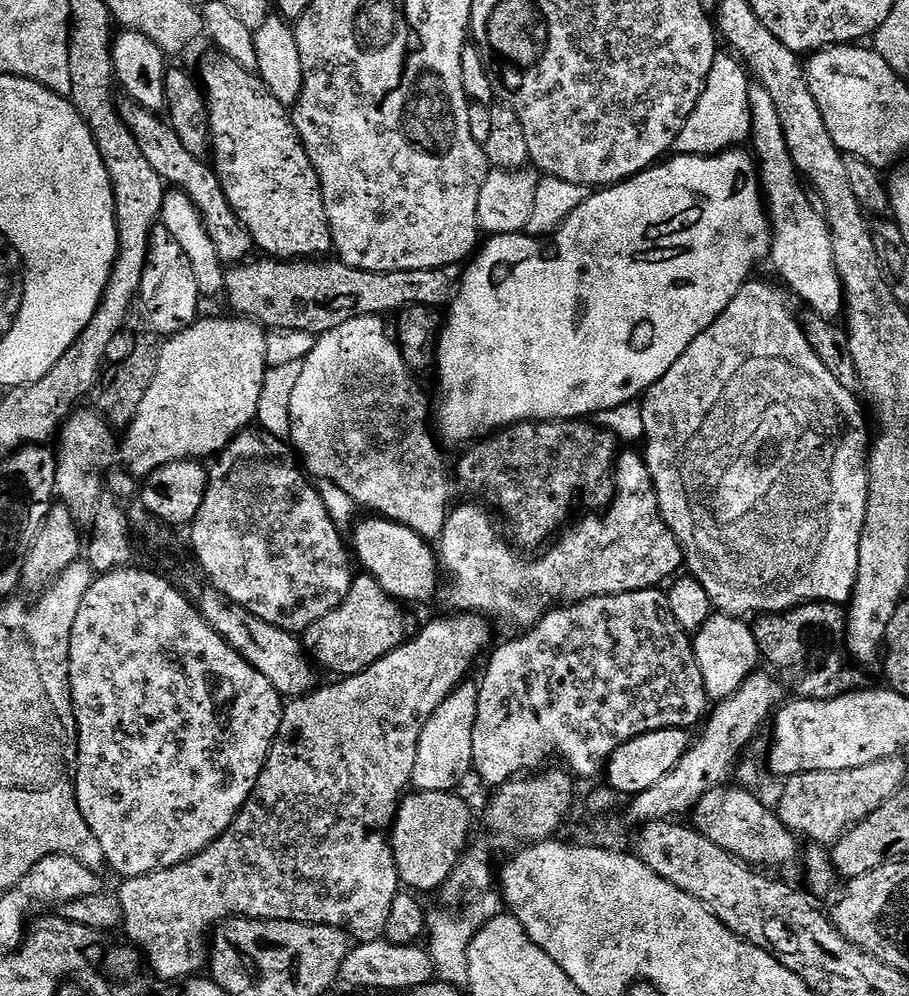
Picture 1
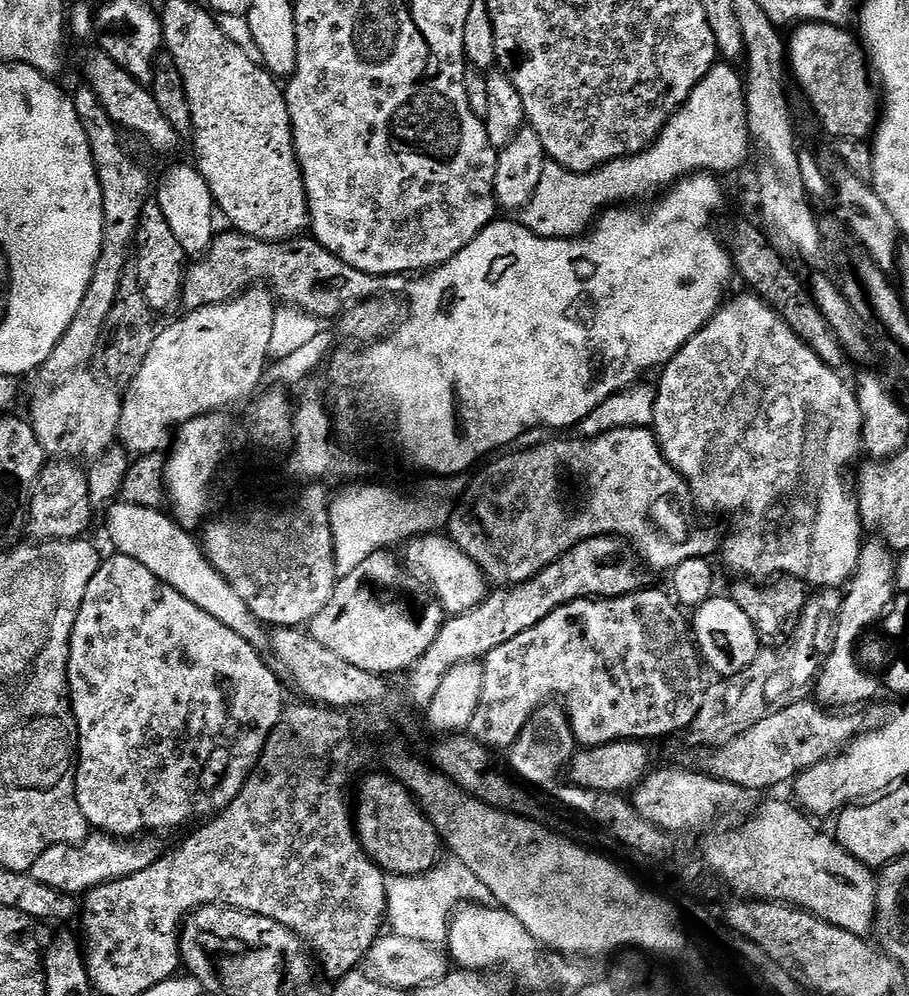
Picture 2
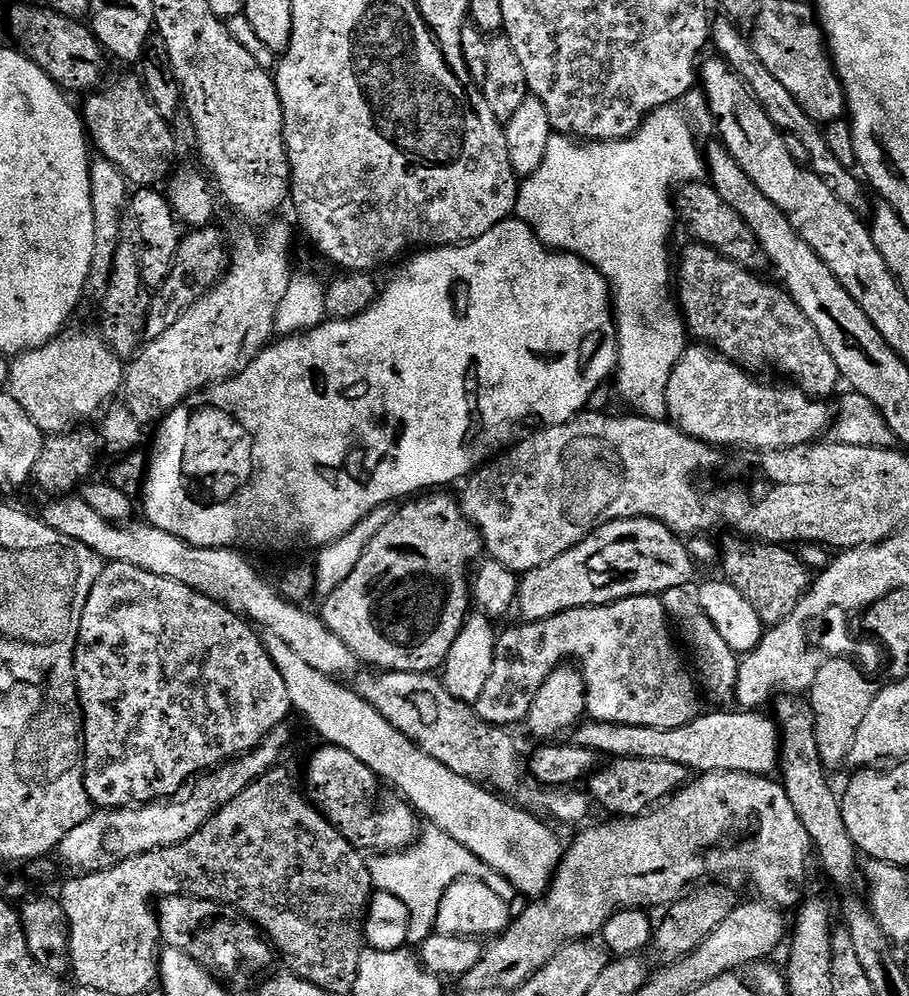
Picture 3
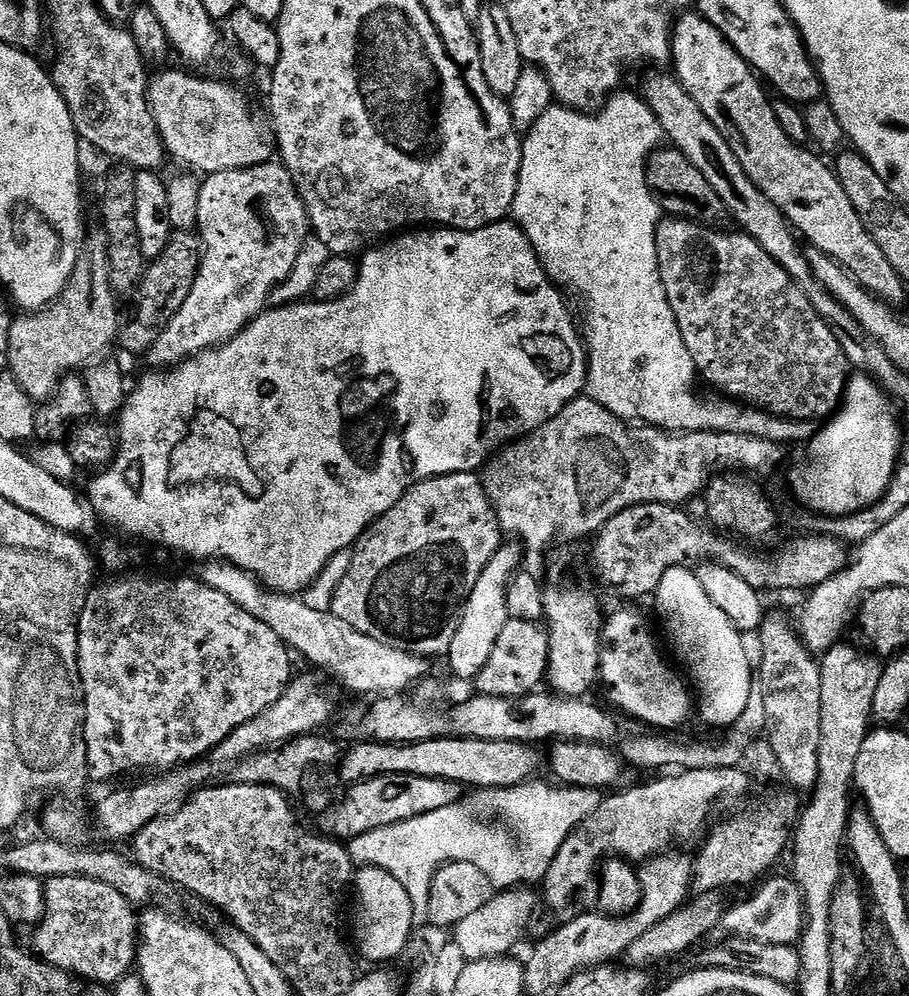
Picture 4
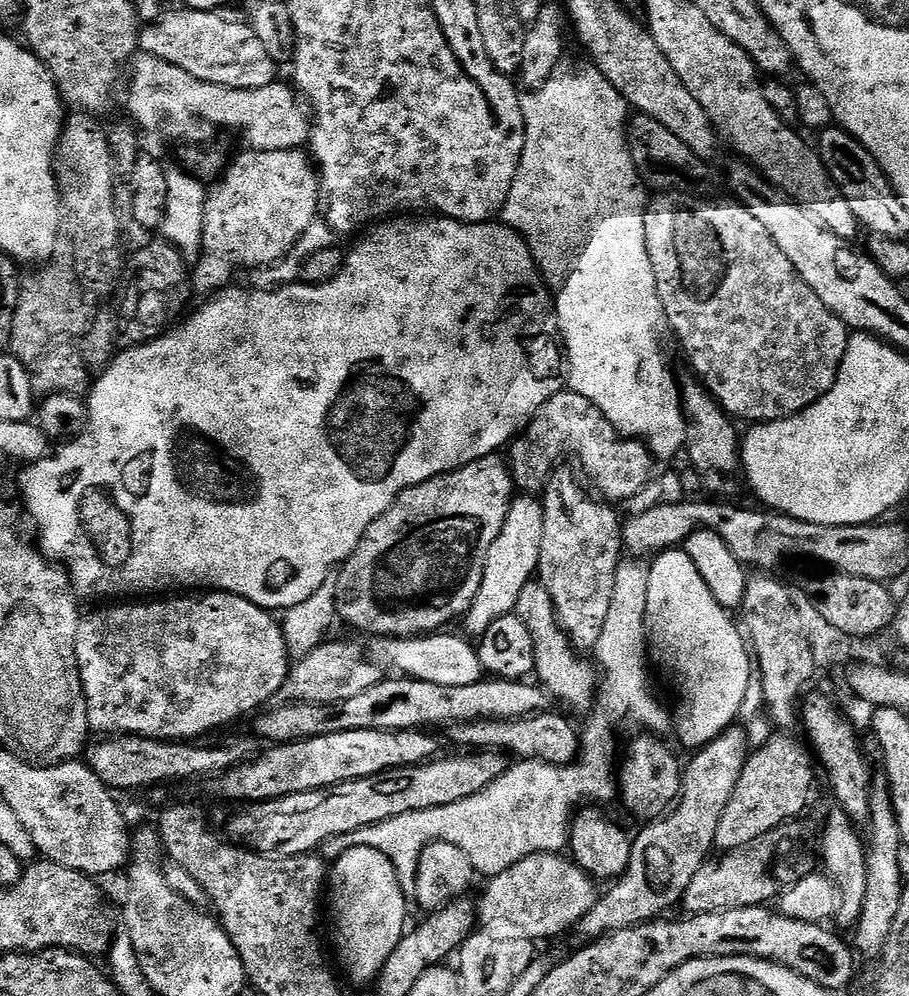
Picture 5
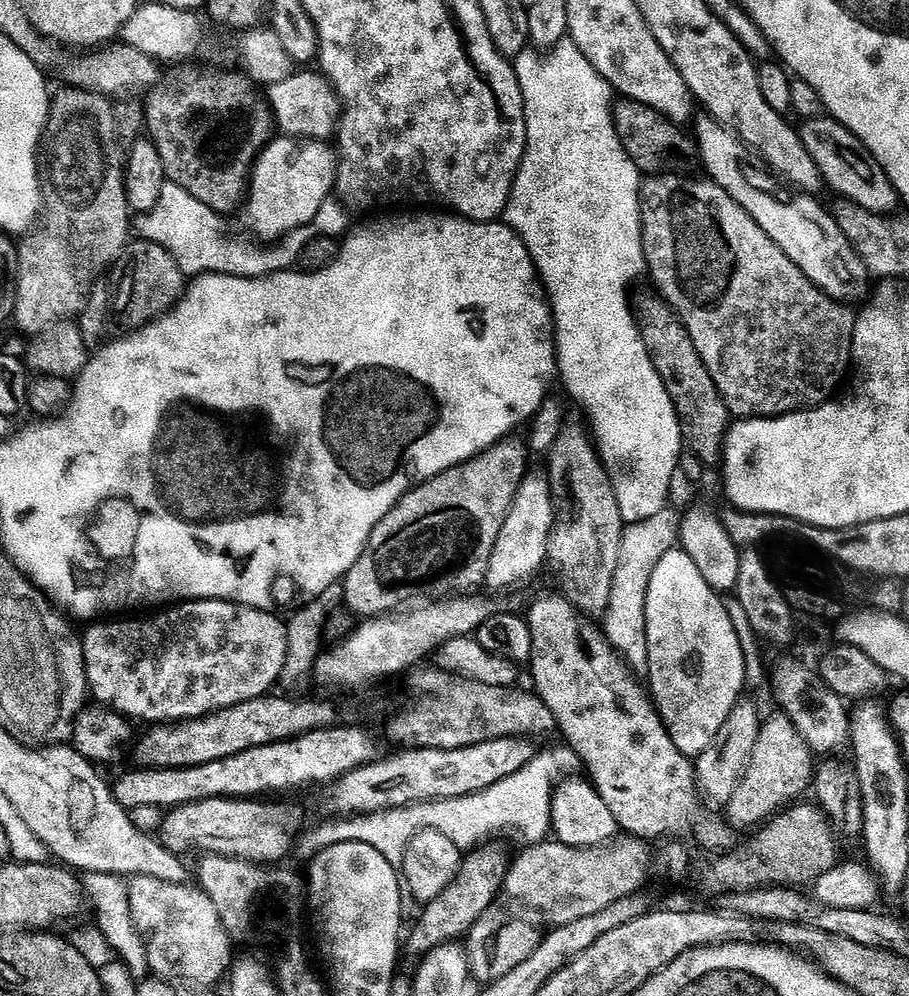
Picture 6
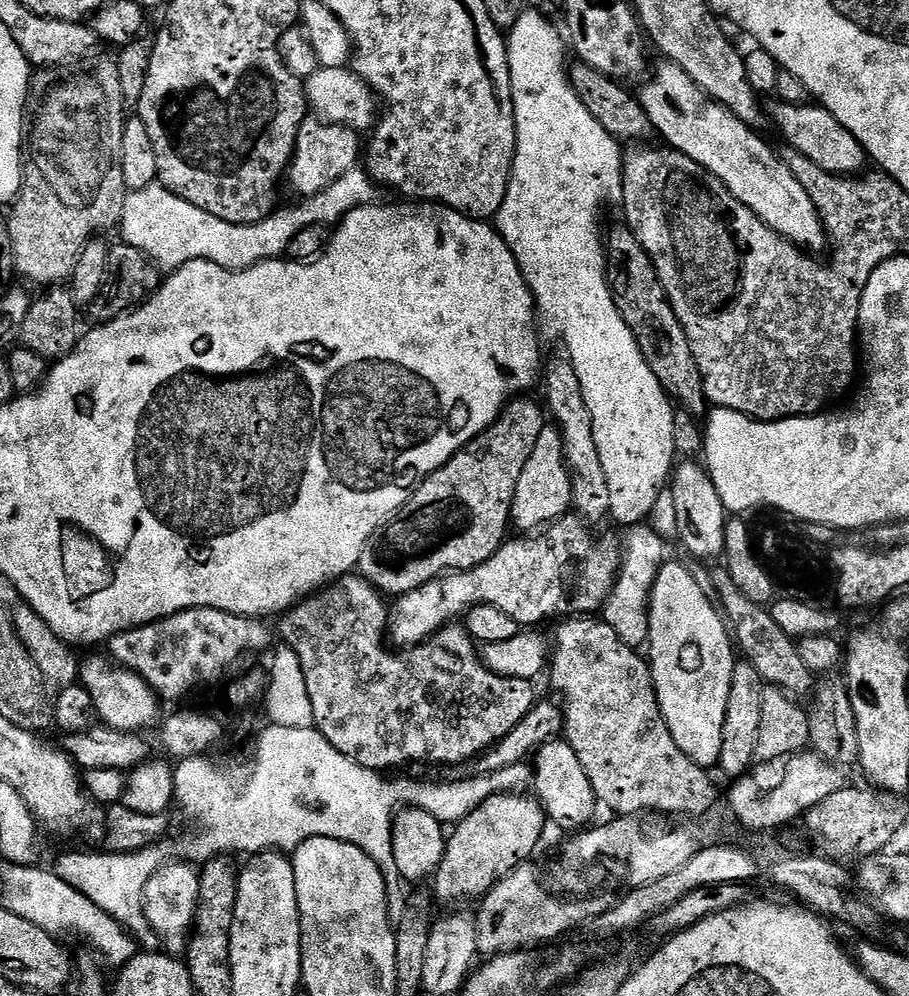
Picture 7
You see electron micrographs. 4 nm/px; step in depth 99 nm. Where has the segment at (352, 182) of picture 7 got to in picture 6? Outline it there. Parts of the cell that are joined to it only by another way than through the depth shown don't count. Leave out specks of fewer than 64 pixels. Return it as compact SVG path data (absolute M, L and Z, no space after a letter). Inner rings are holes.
M165 182L162 186L162 195L149 212L143 213L140 220L135 221L134 228L138 231L139 239L149 240L162 246L178 262L184 271L185 277L195 278L205 274L217 276L237 276L238 278L262 278L273 276L276 272L287 272L299 261L302 250L315 236L330 236L340 238L349 231L348 212L339 199L330 198L314 214L312 222L304 228L289 232L287 236L265 246L263 243L251 244L248 240L239 240L231 236L224 229L225 217L219 212L210 210L198 198L186 194L182 186Z

